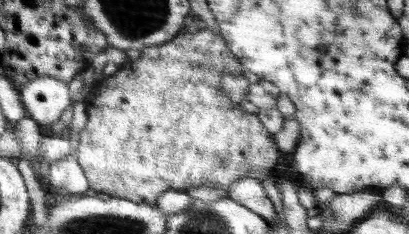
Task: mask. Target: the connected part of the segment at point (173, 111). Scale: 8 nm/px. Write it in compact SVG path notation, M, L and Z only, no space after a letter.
M206 27L200 31L187 29L187 31L172 38L170 42L144 48L141 50L138 60L128 60L119 67L116 74L105 77L87 94L84 100L88 120L86 121L86 125L84 125L84 129L77 136L79 144L78 148L74 151L74 155L88 179L89 188L96 192L105 192L111 197L127 198L132 199L132 202L154 205L159 200L159 197L168 190L182 190L186 192L189 188L202 186L202 183L210 183L214 188L220 187L228 190L230 185L234 184L240 178L248 177L257 179L268 176L268 172L276 166L276 162L280 158L280 150L276 148L277 142L272 140L271 131L266 130L262 126L262 120L258 120L256 113L248 113L240 103L232 102L231 98L220 89L220 82L224 74L240 76L242 75L242 71L240 70L243 70L243 65L235 57L235 54L232 54L226 39Z

